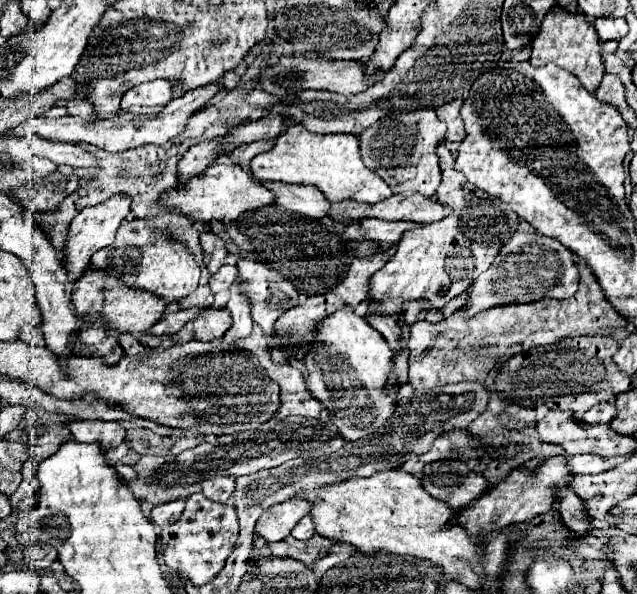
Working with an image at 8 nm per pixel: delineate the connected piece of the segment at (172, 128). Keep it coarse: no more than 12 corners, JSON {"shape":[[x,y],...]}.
{"shape":[[220,90],[174,98],[160,114],[32,118],[30,134],[124,152],[164,144]]}

